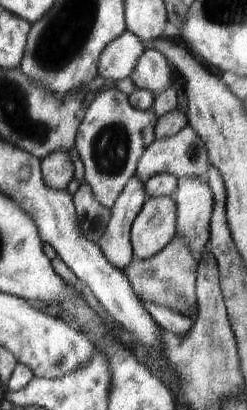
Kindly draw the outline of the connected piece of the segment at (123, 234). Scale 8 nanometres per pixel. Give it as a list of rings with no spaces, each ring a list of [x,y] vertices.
[[[134,176],[110,209],[105,232],[96,242],[104,259],[116,269],[126,269],[133,260],[130,241],[131,225],[140,213],[146,200],[144,183]]]

